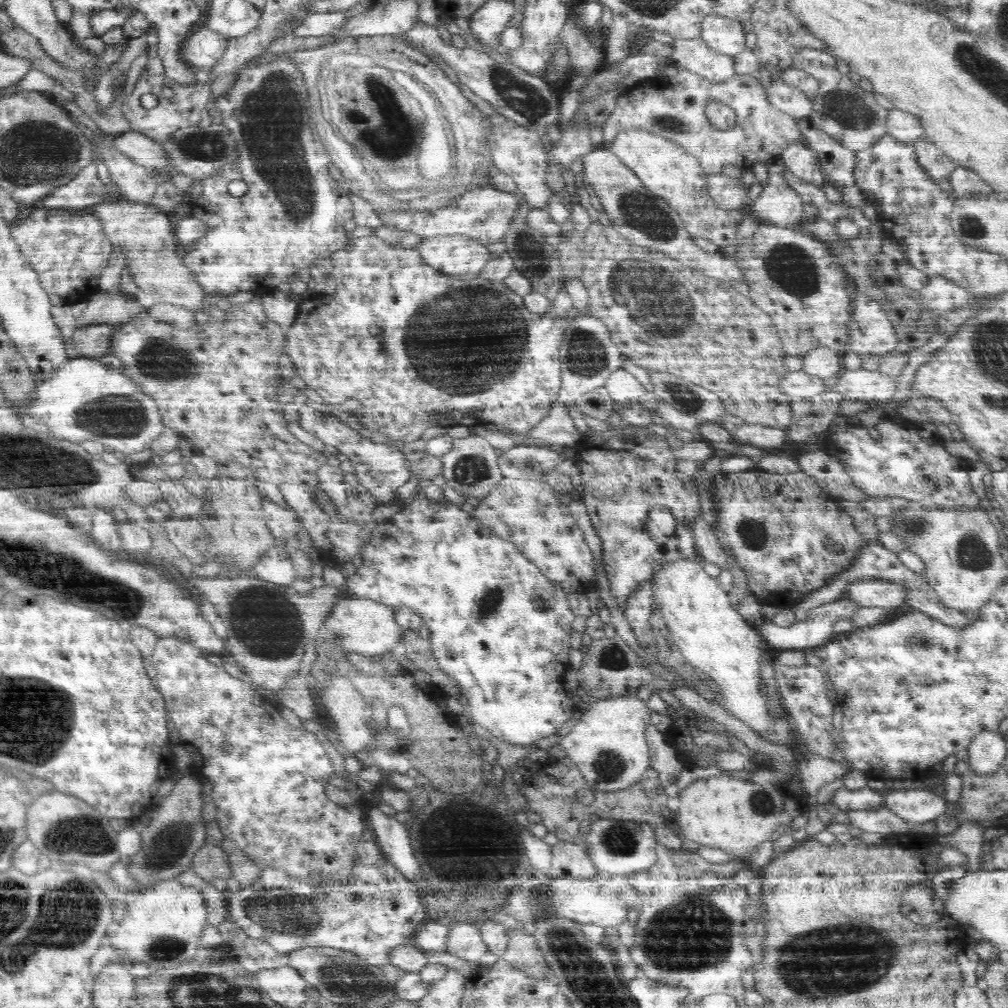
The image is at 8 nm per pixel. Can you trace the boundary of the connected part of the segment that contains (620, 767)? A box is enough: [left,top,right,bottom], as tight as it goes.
[560,695,652,792]

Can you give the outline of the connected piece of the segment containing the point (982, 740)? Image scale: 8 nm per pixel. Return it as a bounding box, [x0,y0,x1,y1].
[965,732,1007,776]

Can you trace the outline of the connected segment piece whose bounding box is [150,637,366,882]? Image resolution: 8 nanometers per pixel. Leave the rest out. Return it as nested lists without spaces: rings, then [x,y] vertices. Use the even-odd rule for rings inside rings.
[[[160,637],[152,654],[150,655],[151,666],[154,669],[154,683],[162,693],[167,716],[172,719],[176,732],[179,734],[179,744],[192,755],[192,774],[203,784],[212,786],[212,793],[208,796],[208,801],[217,808],[215,821],[220,829],[223,838],[232,840],[236,846],[250,860],[262,860],[266,866],[272,868],[282,868],[286,870],[288,876],[306,880],[306,878],[328,878],[332,882],[348,882],[356,858],[356,846],[362,840],[364,834],[364,814],[358,809],[357,805],[342,807],[333,803],[326,797],[326,786],[334,777],[339,777],[332,767],[332,762],[326,753],[326,744],[322,746],[318,742],[316,734],[309,732],[306,728],[294,729],[278,713],[279,707],[266,700],[262,695],[252,689],[248,683],[241,682],[238,678],[232,678],[226,674],[222,667],[218,667],[206,661],[206,653],[196,648],[192,643],[187,643],[176,637]]]

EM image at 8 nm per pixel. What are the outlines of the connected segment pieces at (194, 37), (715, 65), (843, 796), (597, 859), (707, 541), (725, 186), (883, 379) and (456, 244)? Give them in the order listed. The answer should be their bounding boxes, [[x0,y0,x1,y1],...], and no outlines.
[[179,27,228,70],[670,36,737,83],[834,786,885,812],[581,820,657,874],[692,514,729,572],[707,173,748,211],[834,367,896,406],[415,235,490,277]]

